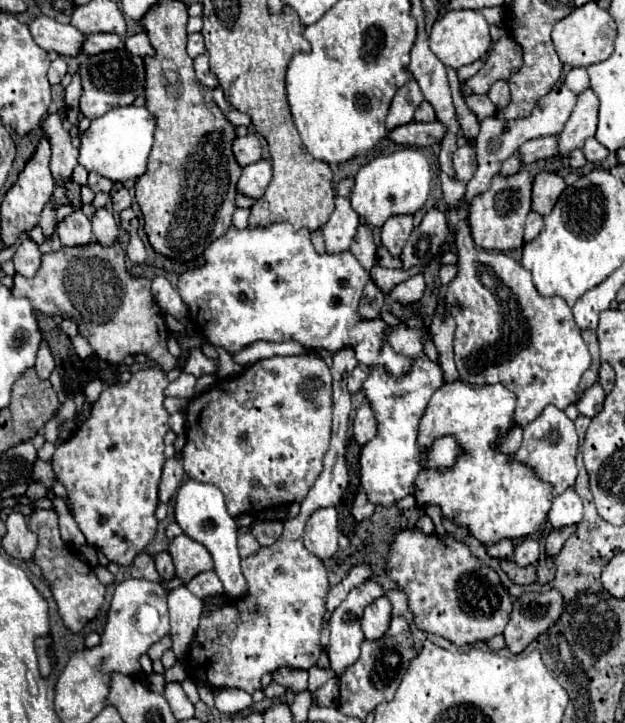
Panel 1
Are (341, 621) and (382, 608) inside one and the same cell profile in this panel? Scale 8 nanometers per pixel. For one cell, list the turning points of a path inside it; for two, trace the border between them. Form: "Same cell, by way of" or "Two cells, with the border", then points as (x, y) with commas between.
Two cells, with the border (365, 640), (363, 631), (361, 630), (361, 618), (363, 617), (364, 609), (368, 605), (370, 605), (370, 603), (373, 603), (377, 598), (385, 596)

